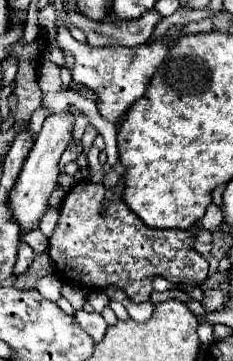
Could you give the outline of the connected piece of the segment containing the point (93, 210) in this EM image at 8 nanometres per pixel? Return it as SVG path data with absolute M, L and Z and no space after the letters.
M119 179L115 187L113 201L109 201L107 209L103 209L105 203L105 185L103 183L91 183L91 181L77 181L75 187L67 193L63 199L61 211L59 211L58 224L49 238L47 253L55 263L57 277L63 283L71 283L75 287L83 289L105 289L105 287L117 287L121 289L131 301L145 303L149 301L153 293L153 277L163 277L171 283L189 283L199 285L203 279L207 279L209 263L203 255L199 255L191 243L195 243L195 231L193 229L153 229L147 227L123 201L123 179Z

